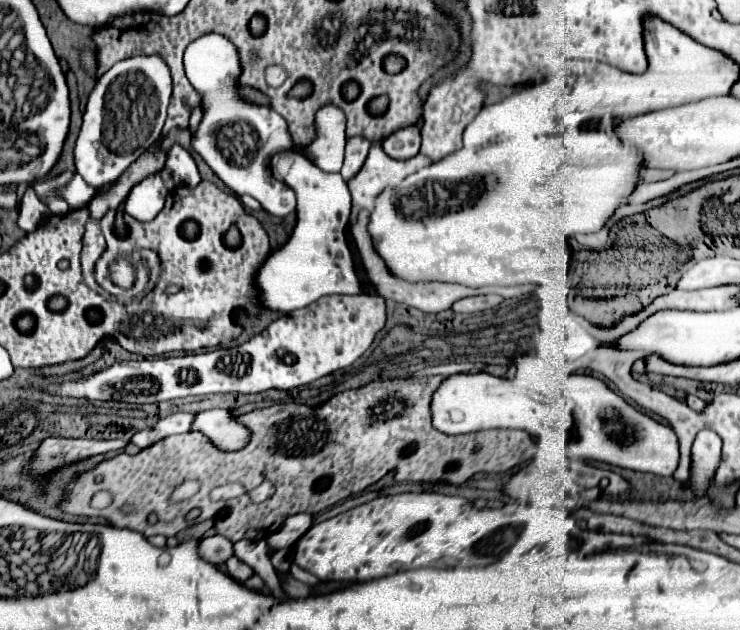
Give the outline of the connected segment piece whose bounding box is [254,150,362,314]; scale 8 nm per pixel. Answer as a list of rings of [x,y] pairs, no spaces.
[[[286,150],[286,152],[276,154],[270,160],[270,170],[276,180],[288,184],[296,194],[296,226],[294,226],[290,238],[278,250],[272,250],[268,254],[268,258],[262,262],[260,270],[254,276],[260,304],[268,310],[288,314],[290,310],[310,306],[312,302],[316,302],[318,298],[328,296],[328,294],[358,294],[358,292],[362,292],[358,276],[356,276],[352,252],[350,252],[350,246],[346,240],[348,212],[352,206],[350,204],[352,200],[350,200],[350,190],[348,190],[346,182],[342,180],[342,176],[328,174],[328,172],[320,170],[314,162],[310,162],[298,150]]]

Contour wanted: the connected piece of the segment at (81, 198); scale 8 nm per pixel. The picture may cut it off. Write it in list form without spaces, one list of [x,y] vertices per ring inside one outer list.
[[[74,174],[68,184],[60,186],[60,188],[56,190],[56,194],[58,194],[64,202],[68,202],[70,208],[82,208],[82,206],[86,206],[86,204],[92,200],[92,196],[96,194],[96,188],[92,188],[90,184],[86,184],[86,182],[80,178],[80,174]]]

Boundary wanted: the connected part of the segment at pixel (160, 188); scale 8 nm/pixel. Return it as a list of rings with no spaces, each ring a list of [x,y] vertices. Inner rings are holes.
[[[152,174],[148,178],[144,178],[142,182],[138,182],[136,186],[132,186],[132,190],[128,192],[126,200],[124,200],[124,210],[136,218],[136,220],[152,220],[164,206],[164,198],[166,198],[166,188],[164,182],[160,178],[160,174]]]

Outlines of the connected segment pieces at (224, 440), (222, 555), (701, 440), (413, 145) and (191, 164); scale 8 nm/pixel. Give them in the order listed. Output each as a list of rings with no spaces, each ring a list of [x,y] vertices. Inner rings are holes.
[[[204,410],[196,414],[192,430],[208,434],[222,450],[240,450],[250,438],[250,432],[240,426],[228,410]]]
[[[214,534],[214,536],[204,536],[198,542],[198,556],[214,566],[224,564],[228,558],[234,556],[234,542],[228,540],[226,536]]]
[[[700,430],[696,434],[690,454],[690,488],[694,492],[694,498],[706,496],[720,464],[720,448],[722,440],[716,432]]]
[[[406,126],[382,140],[382,150],[392,158],[410,158],[420,150],[420,130],[418,126]]]
[[[174,144],[170,148],[168,160],[166,160],[166,170],[172,174],[172,180],[178,186],[194,188],[200,184],[200,174],[198,174],[196,162],[192,160],[190,152],[186,152],[180,144]]]

